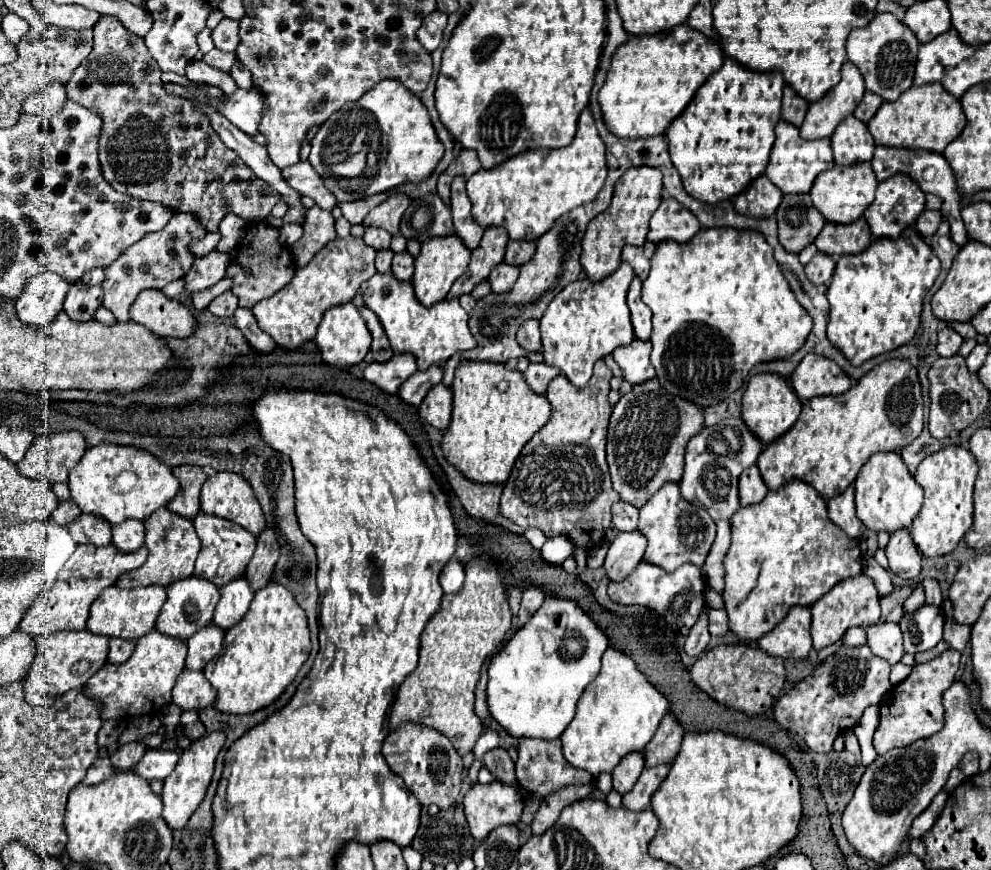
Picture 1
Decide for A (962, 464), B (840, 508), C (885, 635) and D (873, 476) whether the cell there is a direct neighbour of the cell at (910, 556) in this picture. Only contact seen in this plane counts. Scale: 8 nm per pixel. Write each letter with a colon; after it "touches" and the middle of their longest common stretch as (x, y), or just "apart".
A: touches (914, 542)
B: apart
C: apart
D: touches (899, 528)

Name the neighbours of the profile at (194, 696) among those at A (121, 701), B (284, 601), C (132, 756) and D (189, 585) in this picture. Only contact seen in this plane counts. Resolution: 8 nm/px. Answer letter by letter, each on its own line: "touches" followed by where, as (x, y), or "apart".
A: touches (174, 684)
B: touches (211, 685)
C: apart
D: apart

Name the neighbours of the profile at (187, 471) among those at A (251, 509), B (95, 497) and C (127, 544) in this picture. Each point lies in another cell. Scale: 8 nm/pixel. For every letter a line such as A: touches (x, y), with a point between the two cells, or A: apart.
A: touches (200, 494)
B: touches (179, 486)
C: apart

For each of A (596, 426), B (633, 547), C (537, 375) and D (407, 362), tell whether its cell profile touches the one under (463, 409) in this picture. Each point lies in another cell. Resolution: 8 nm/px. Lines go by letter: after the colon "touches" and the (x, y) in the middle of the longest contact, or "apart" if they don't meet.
A: touches (531, 437)
B: apart
C: touches (530, 386)
D: apart

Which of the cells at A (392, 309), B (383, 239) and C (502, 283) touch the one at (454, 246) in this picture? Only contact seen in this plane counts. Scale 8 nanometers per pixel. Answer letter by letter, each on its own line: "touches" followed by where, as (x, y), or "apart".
A: touches (419, 300)
B: apart
C: apart

